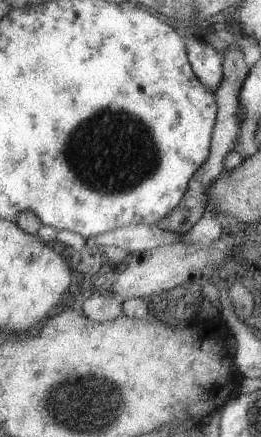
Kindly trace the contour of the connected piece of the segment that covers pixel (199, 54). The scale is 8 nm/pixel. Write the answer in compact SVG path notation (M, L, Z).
M194 36L185 39L185 48L191 71L198 76L200 84L214 94L222 78L221 52L213 42L202 42Z

